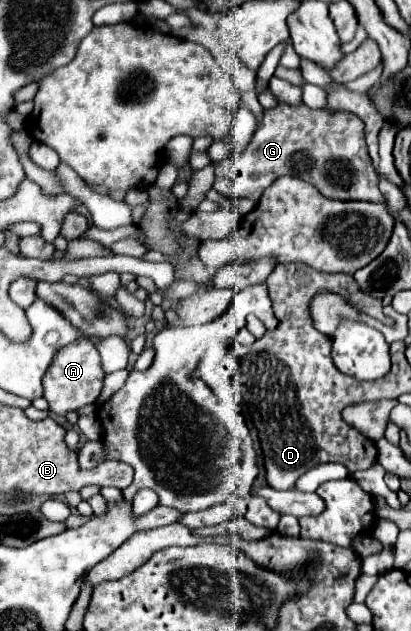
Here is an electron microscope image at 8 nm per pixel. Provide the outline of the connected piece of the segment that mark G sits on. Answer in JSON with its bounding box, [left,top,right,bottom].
[213,104,385,202]

